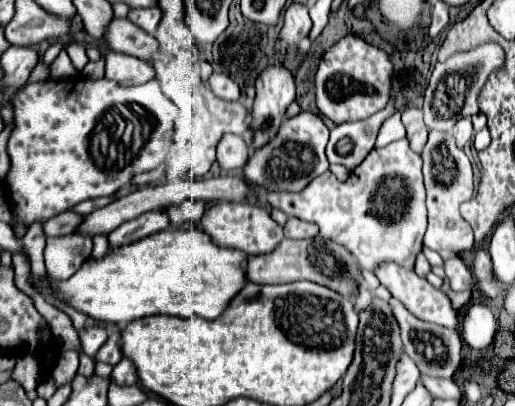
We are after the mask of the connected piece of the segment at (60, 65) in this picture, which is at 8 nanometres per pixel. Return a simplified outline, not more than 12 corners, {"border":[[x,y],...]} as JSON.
{"border":[[65,50],[51,64],[51,78],[71,78],[75,68]]}

